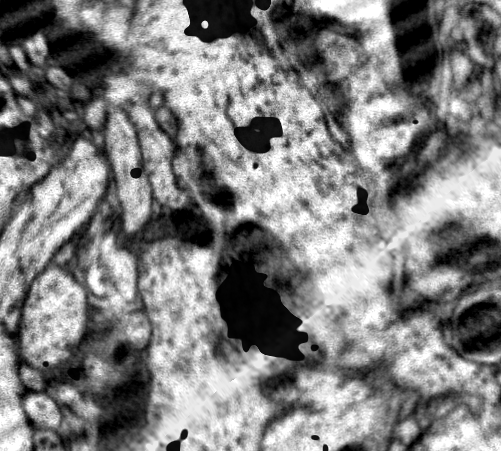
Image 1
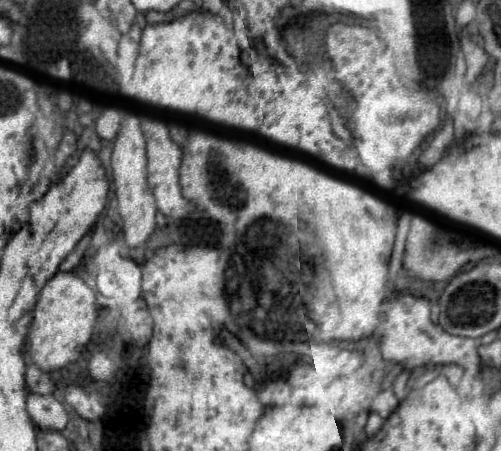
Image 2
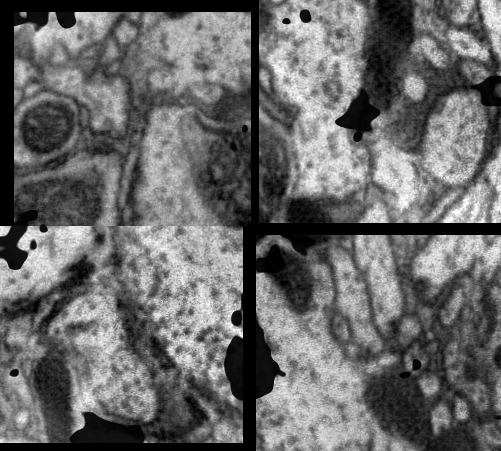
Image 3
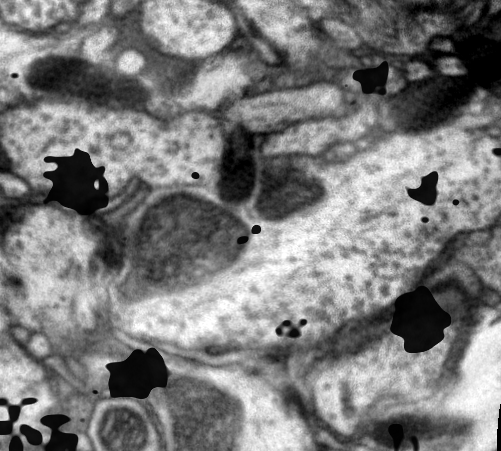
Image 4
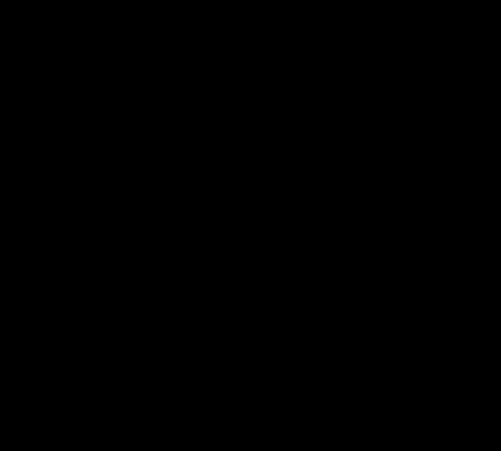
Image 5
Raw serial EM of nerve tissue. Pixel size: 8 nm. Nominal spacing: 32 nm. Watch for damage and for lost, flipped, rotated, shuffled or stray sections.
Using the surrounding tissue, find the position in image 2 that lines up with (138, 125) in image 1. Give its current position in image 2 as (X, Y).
(150, 133)

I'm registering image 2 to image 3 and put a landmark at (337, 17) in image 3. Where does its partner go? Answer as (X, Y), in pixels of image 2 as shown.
(178, 441)

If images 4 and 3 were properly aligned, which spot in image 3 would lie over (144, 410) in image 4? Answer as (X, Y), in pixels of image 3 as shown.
(68, 147)

